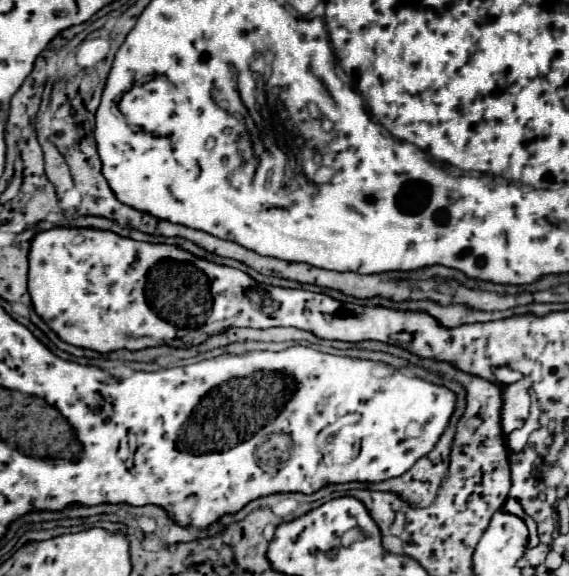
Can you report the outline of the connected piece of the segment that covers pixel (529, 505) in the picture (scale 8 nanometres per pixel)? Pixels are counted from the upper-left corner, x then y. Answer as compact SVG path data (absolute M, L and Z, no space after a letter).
M543 487L543 493L541 495L535 495L535 497L523 497L523 495L517 495L515 499L519 499L525 507L525 511L535 517L537 521L549 521L551 519L551 509L549 505L553 505L549 501L549 495L545 493L545 487Z

